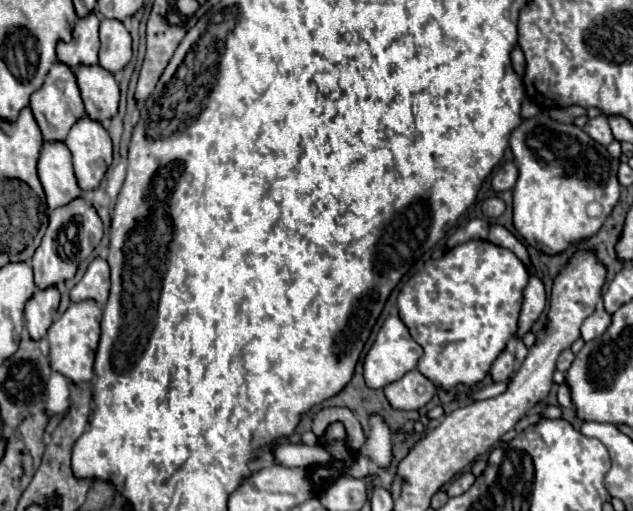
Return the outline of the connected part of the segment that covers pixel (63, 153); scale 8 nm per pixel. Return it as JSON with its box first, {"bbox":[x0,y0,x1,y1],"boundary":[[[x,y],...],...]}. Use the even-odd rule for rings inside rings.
{"bbox":[38,142,80,208],"boundary":[[[44,142],[38,158],[38,176],[46,192],[48,208],[58,208],[60,204],[68,204],[68,200],[80,196],[80,186],[76,184],[76,176],[72,172],[72,158],[64,142]]]}

